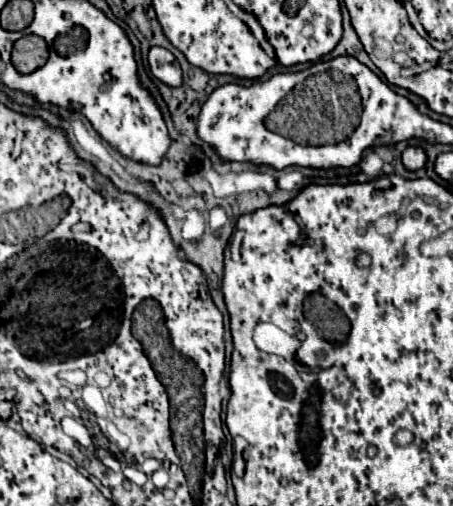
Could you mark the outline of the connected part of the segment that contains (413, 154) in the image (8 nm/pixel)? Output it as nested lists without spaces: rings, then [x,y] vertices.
[[[409,146],[403,152],[403,166],[405,166],[405,170],[411,170],[411,172],[421,170],[425,166],[425,160],[427,160],[427,156],[425,156],[425,152],[421,148],[411,148]]]

